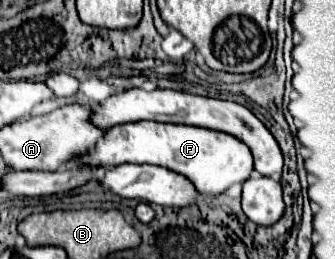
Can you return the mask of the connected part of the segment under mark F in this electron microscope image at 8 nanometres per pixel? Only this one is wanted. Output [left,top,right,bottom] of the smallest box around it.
[64,120,252,194]

